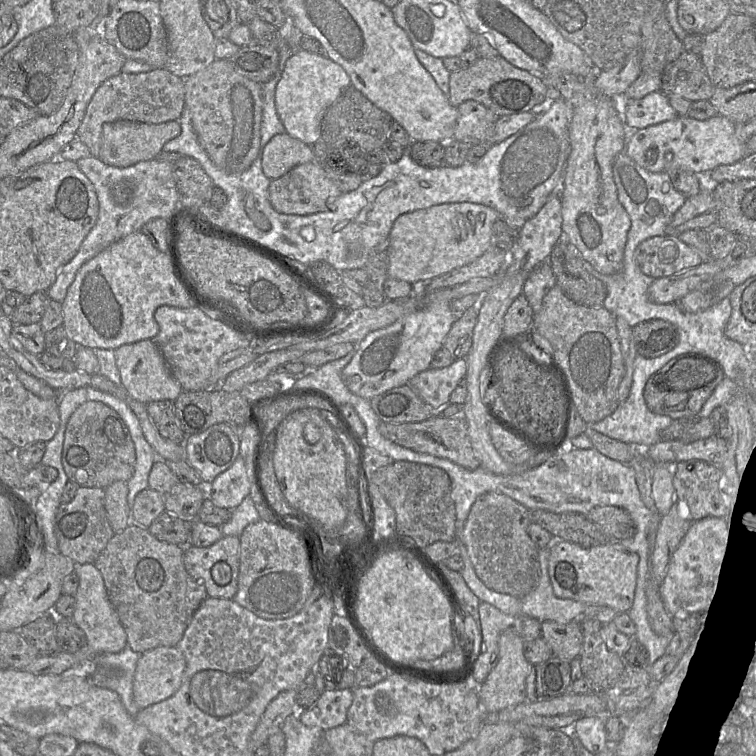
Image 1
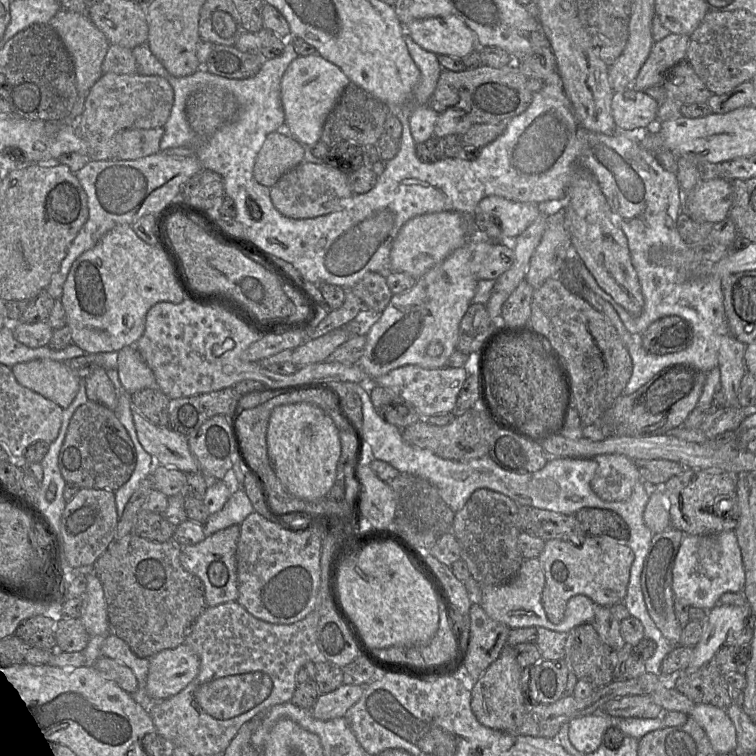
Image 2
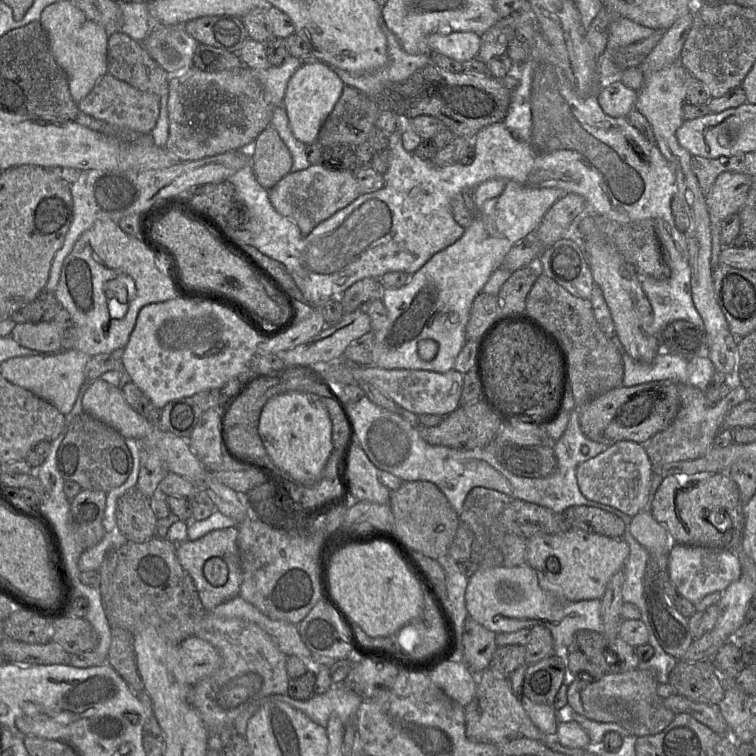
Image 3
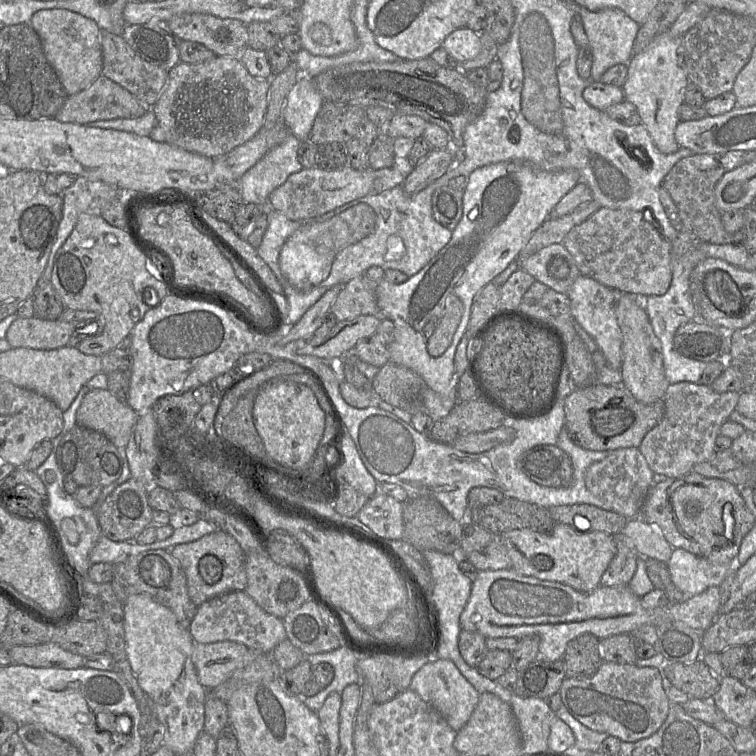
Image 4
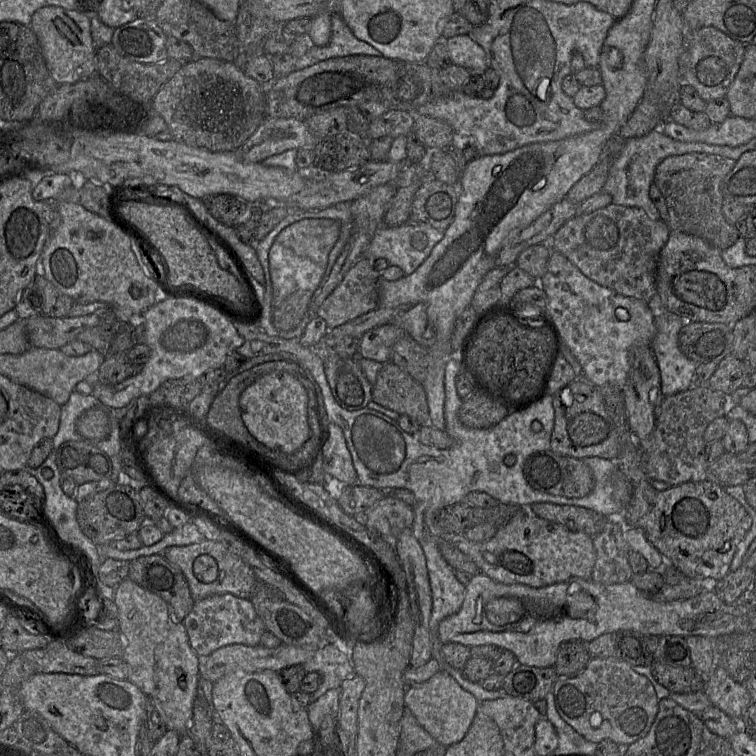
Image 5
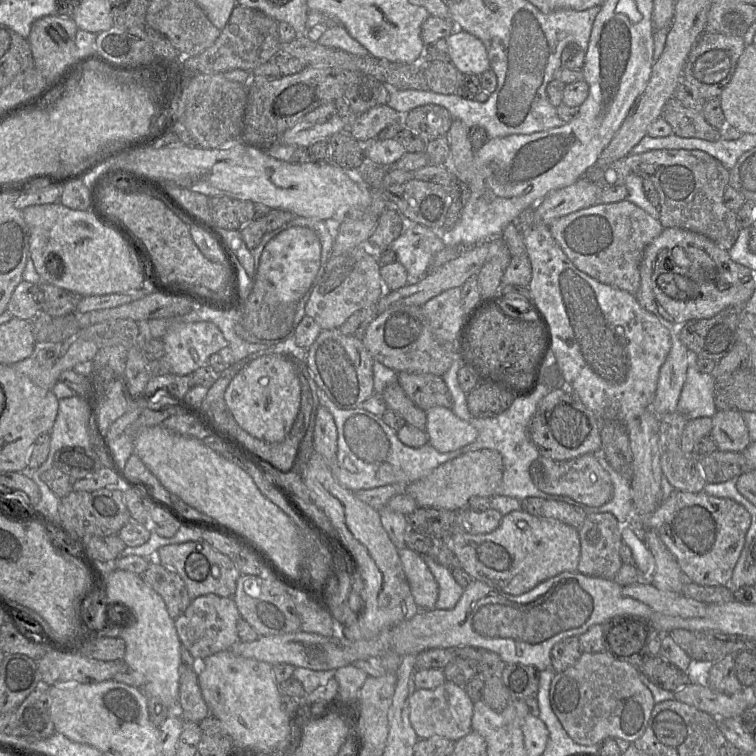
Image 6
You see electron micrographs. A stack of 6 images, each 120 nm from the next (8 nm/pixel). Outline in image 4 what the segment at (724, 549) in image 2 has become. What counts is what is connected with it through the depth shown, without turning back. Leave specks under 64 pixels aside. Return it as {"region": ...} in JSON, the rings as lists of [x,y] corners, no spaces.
{"region":[[[673,548],[666,566],[673,584],[685,594],[686,597],[700,594],[711,586],[719,587],[734,568],[734,564],[716,564],[682,548]]]}

